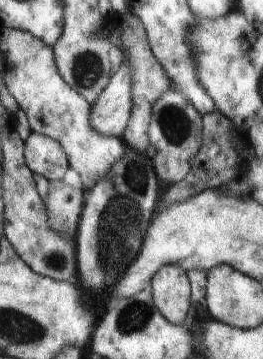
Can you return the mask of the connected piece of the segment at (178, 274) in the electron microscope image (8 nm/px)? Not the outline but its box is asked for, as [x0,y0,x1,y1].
[152,265,190,327]

